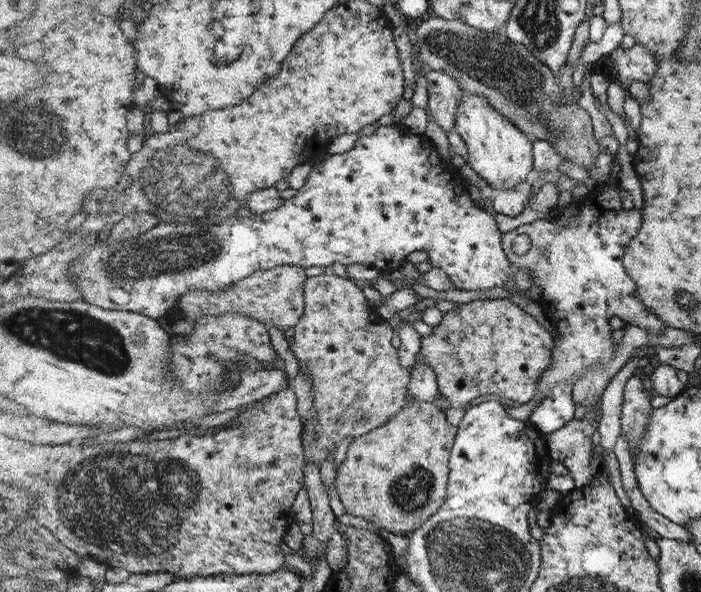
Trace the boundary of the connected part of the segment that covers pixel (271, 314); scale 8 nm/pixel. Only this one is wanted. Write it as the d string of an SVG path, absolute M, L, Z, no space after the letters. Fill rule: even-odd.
M286 264L270 270L260 270L242 278L232 285L232 290L224 291L224 298L206 300L206 317L221 316L226 313L242 313L271 327L280 327L286 331L295 327L302 319L306 308L304 285L307 280L303 267Z

